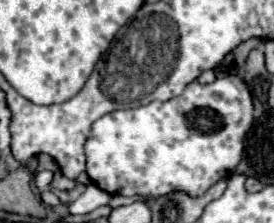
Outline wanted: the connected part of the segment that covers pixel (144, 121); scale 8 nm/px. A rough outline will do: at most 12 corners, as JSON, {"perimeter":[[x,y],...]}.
{"perimeter":[[239,75],[94,122],[108,194],[204,194],[234,174],[252,96]]}

